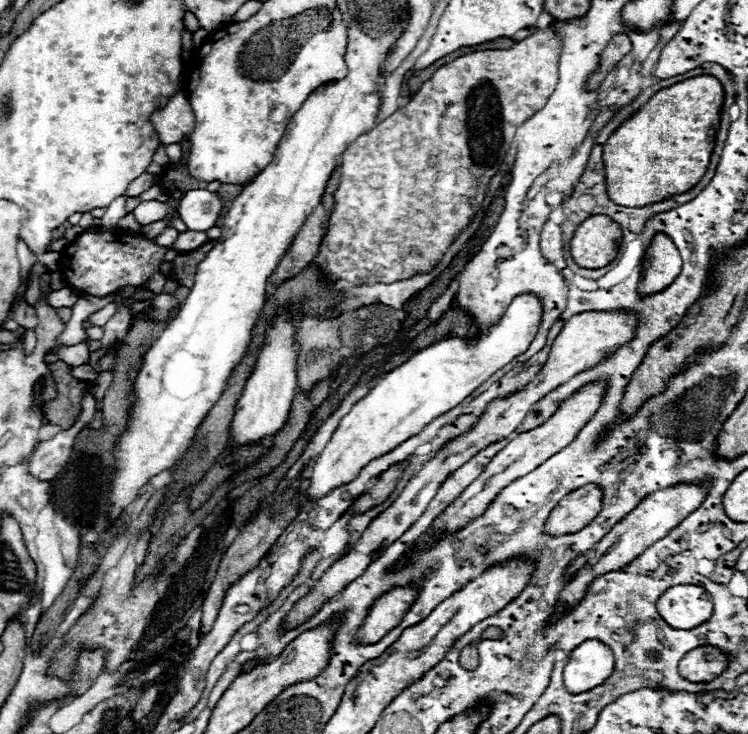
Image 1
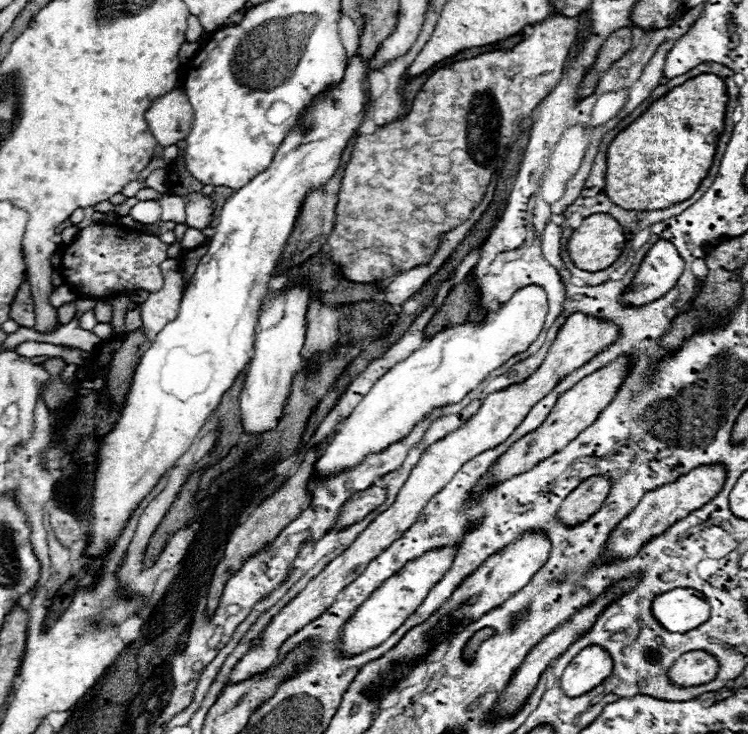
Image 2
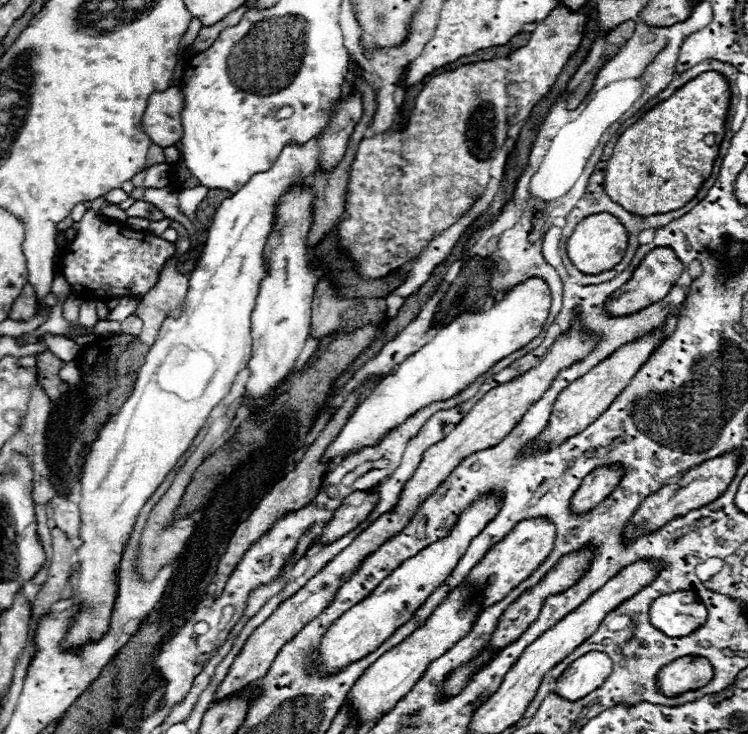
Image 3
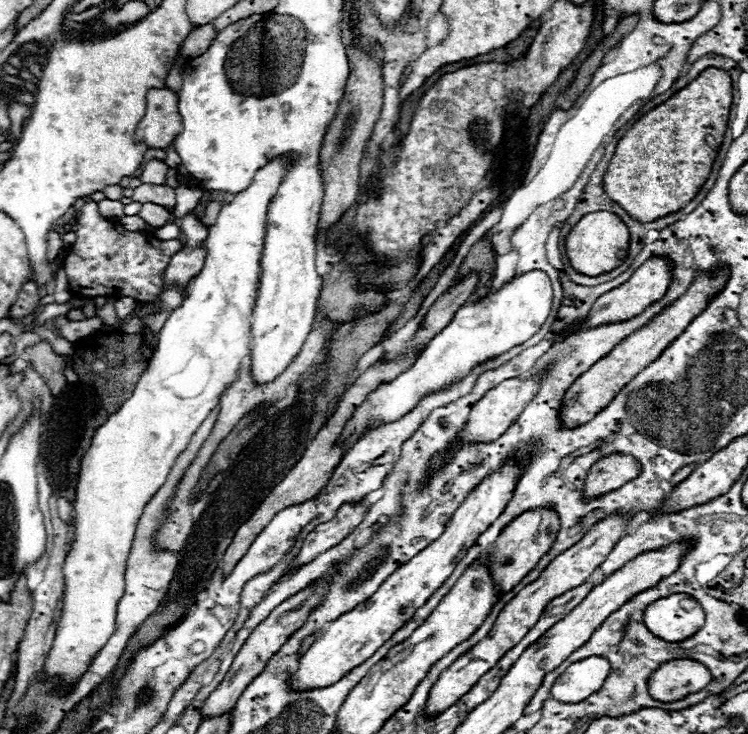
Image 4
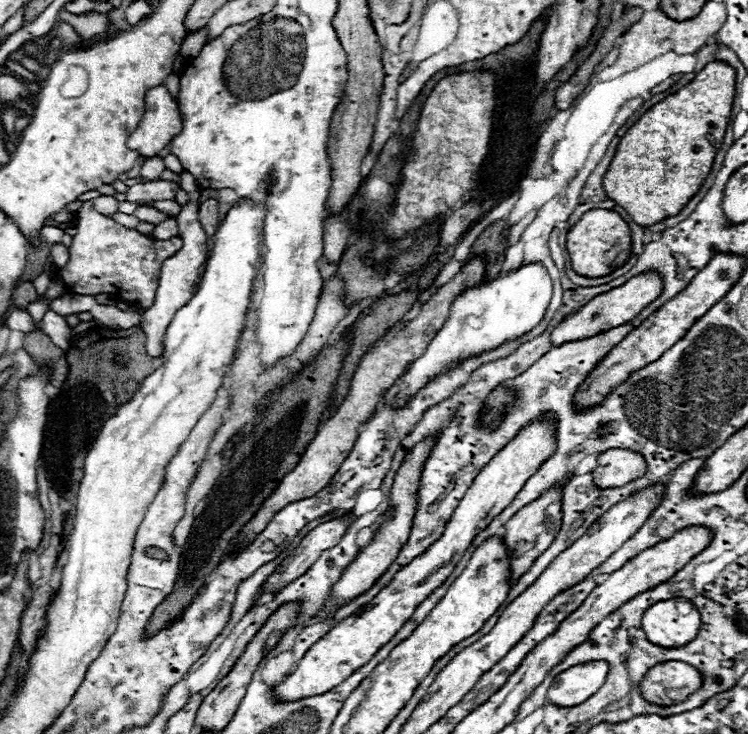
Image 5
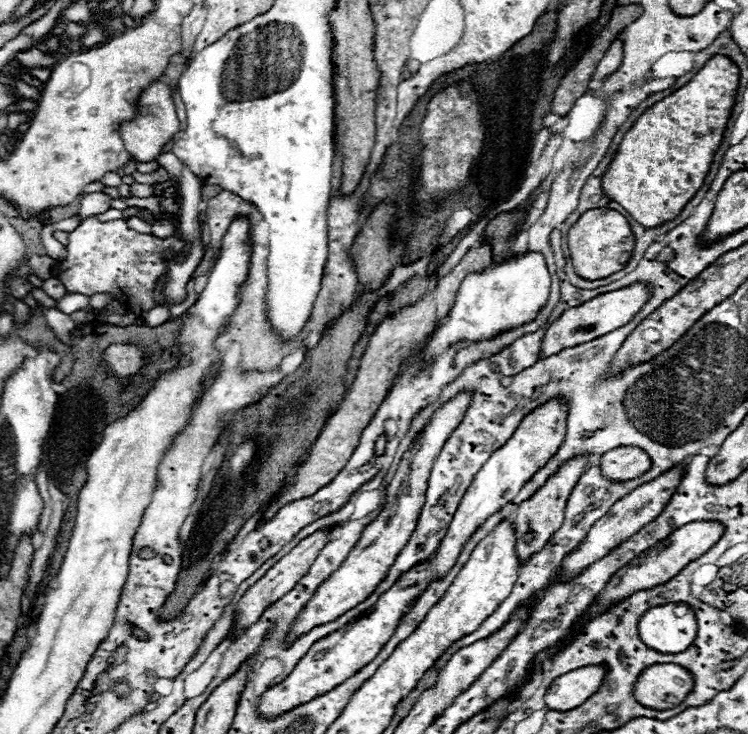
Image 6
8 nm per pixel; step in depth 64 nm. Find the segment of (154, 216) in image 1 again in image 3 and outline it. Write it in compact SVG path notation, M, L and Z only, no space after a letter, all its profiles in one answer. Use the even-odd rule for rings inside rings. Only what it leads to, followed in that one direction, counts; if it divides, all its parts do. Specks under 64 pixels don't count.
M136 200L136 202L126 210L126 214L128 214L130 218L148 218L148 208L150 208L150 206L152 206L150 202Z

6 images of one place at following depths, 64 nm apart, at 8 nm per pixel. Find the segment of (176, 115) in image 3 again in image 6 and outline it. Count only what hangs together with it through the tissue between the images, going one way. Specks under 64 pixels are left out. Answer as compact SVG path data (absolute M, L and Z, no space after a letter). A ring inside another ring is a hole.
M154 80L138 98L138 114L134 120L124 120L118 128L120 138L124 142L124 148L128 154L138 160L138 162L150 162L154 160L160 152L162 146L180 130L180 122L176 118L174 102L172 102L172 92L170 86L164 80Z

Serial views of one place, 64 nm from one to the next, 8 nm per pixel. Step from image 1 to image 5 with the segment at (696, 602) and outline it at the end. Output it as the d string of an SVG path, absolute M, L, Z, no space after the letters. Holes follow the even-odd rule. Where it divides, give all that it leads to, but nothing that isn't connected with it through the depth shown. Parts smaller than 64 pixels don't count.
M684 598L658 602L644 612L642 630L652 644L662 648L682 648L696 638L700 614L698 608Z

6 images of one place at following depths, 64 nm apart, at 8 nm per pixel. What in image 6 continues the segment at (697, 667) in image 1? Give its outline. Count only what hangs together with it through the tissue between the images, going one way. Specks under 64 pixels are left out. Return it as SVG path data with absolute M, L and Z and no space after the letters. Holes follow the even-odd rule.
M654 664L654 668L642 670L634 682L632 696L646 708L674 708L694 686L694 678L676 664Z

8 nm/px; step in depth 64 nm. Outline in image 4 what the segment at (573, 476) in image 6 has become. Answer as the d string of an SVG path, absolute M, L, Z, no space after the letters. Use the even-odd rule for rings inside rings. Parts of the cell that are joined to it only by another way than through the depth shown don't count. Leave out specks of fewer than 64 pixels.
M540 506L522 512L498 534L498 540L494 540L490 548L488 560L500 592L510 592L510 588L514 588L514 584L518 584L522 576L526 576L526 572L534 568L534 564L538 564L538 560L552 548L558 528L560 528L560 518L556 510L548 506Z

